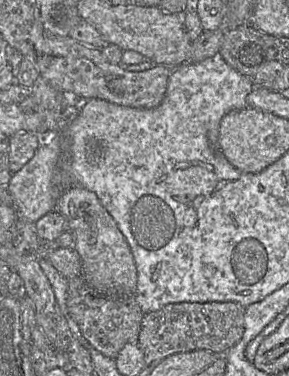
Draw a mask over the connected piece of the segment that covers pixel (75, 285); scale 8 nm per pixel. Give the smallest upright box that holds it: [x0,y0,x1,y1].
[67,275,144,360]

